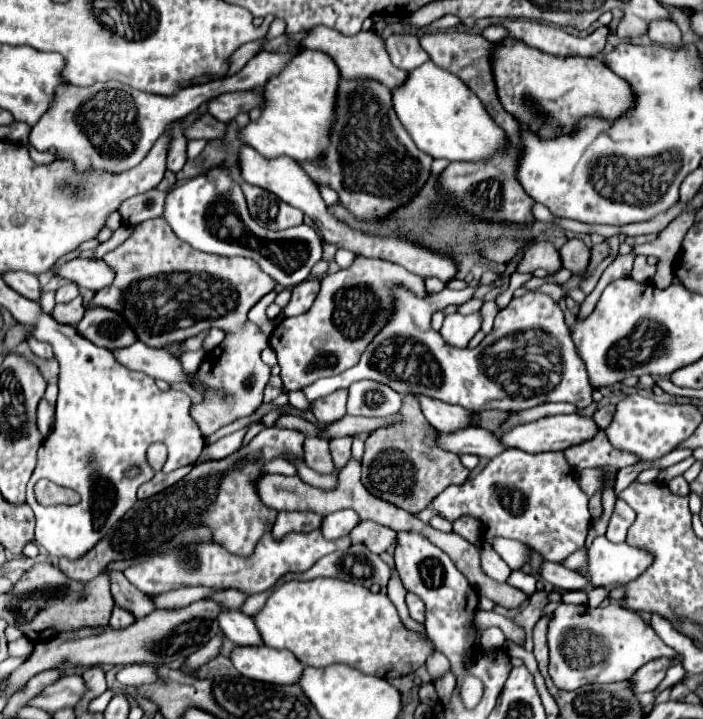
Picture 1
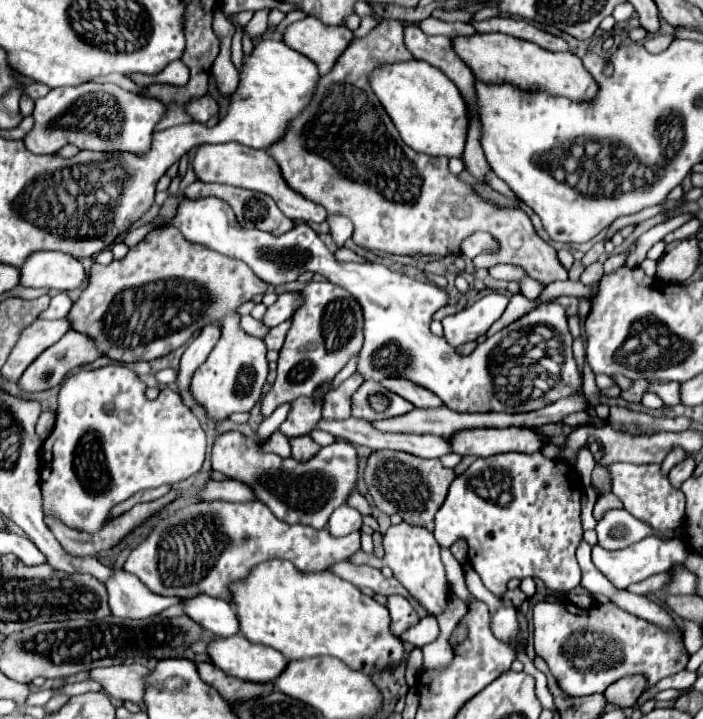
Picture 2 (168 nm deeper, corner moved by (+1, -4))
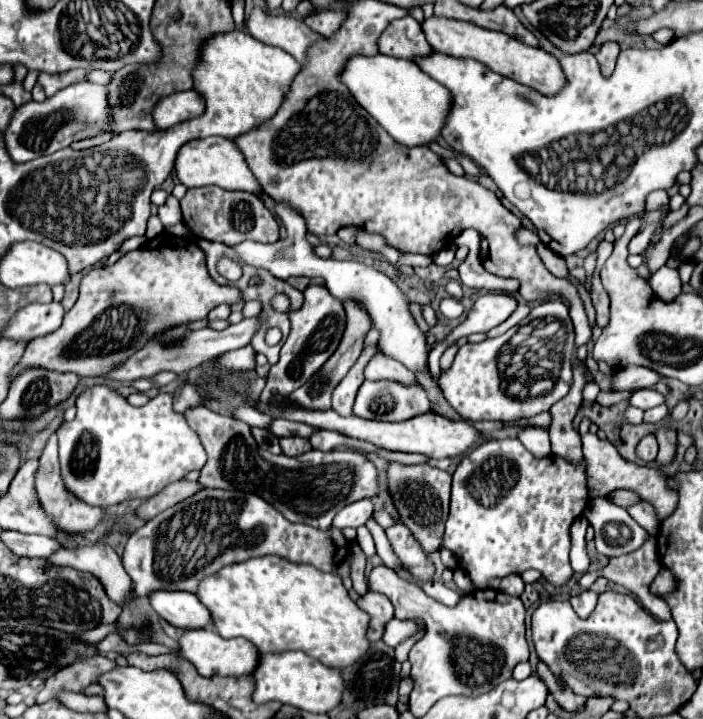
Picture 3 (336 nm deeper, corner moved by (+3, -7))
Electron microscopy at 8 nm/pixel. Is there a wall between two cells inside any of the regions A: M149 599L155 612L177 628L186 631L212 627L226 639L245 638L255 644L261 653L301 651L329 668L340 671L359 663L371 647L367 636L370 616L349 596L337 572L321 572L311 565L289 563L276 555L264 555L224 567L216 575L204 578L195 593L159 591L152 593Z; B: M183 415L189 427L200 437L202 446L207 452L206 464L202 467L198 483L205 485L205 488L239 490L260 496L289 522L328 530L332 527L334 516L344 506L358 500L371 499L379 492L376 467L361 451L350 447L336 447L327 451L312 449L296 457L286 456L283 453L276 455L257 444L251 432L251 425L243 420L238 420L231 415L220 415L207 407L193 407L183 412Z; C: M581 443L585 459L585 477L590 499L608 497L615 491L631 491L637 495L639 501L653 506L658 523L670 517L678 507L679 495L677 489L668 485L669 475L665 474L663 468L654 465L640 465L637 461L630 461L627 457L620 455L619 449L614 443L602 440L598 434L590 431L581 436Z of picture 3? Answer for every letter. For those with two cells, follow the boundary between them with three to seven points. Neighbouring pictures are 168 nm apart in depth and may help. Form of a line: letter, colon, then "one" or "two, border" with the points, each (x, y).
A: two, border (195, 592), (211, 613), (211, 626)
B: one
C: one

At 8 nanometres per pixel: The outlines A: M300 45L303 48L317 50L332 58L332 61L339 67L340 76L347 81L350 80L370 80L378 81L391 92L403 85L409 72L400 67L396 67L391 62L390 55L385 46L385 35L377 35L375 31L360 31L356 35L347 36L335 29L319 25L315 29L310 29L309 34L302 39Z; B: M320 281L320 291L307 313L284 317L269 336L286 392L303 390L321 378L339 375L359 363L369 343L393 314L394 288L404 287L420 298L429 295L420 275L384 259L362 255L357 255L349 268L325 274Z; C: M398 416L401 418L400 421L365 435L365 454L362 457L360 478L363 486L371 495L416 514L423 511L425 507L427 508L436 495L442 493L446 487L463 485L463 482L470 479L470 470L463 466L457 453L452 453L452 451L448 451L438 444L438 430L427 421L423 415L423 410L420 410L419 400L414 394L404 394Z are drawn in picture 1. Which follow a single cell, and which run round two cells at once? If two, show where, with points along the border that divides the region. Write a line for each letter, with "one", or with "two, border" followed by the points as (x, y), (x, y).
A: one
B: one
C: one

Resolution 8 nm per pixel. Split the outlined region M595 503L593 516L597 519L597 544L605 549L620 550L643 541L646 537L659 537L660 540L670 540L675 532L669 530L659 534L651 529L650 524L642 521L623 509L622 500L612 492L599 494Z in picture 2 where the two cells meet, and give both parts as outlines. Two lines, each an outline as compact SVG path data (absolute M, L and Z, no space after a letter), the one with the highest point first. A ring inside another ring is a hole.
M612 492L599 494L597 500L593 510L593 516L597 520L602 518L604 512L609 511L610 509L623 508L622 500L619 500L618 497L614 496Z
M615 508L604 512L597 521L597 544L605 549L620 550L633 545L634 542L643 541L646 537L659 537L660 540L670 540L675 532L669 530L659 534L651 529L650 524L630 514L626 509Z

